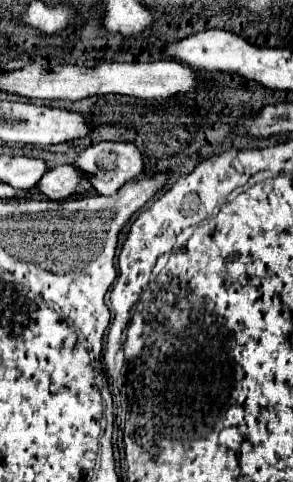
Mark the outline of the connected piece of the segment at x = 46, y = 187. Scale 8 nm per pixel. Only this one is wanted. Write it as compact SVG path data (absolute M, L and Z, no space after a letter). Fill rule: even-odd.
M56 166L40 178L36 190L48 200L64 200L76 192L88 192L92 188L80 178L80 172L74 166Z

